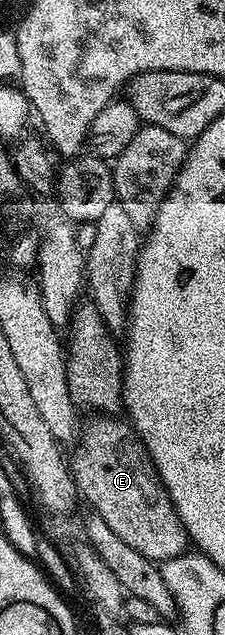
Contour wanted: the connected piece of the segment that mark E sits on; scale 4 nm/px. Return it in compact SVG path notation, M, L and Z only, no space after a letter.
M110 415L93 419L86 430L85 425L81 430L78 450L68 461L79 498L85 504L87 501L97 517L104 519L128 547L140 551L149 561L161 563L186 553L186 528L180 523L178 512L133 425L125 420L114 421L118 419Z

